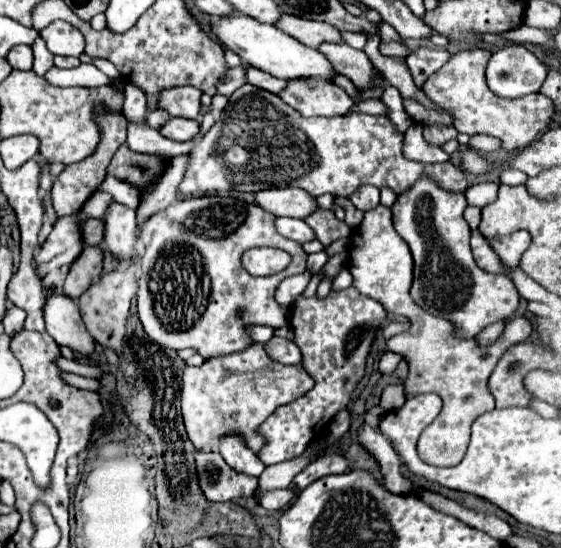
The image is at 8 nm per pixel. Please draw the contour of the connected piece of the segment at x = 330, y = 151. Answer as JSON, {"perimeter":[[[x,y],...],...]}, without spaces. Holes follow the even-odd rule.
{"perimeter":[[[244,84],[238,88],[230,102],[224,108],[224,118],[220,118],[206,134],[200,138],[192,150],[194,162],[190,162],[190,170],[186,170],[186,178],[182,180],[182,186],[178,188],[180,196],[206,196],[218,190],[240,190],[240,192],[260,192],[270,188],[304,188],[310,190],[314,196],[322,196],[326,192],[348,198],[356,192],[356,188],[370,184],[376,188],[388,186],[396,194],[406,192],[422,174],[432,176],[442,188],[464,192],[468,188],[468,182],[464,178],[464,172],[458,170],[452,162],[442,164],[424,164],[404,158],[402,154],[402,140],[404,134],[396,130],[396,126],[384,118],[384,116],[370,116],[362,112],[352,112],[348,116],[338,118],[304,118],[298,114],[292,106],[282,102],[280,96],[266,92],[262,88],[256,88],[252,84]],[[240,144],[252,144],[252,150],[240,146]]]}

